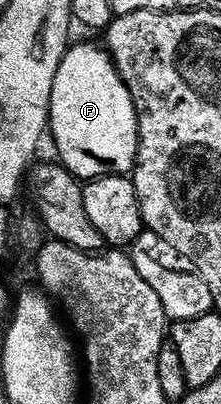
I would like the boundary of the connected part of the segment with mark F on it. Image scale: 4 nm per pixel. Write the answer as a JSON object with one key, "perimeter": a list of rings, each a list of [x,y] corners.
{"perimeter":[[[72,43],[63,53],[47,107],[49,136],[55,139],[58,159],[83,182],[97,176],[130,173],[135,167],[135,151],[139,145],[137,118],[129,90],[111,57],[96,44]]]}

